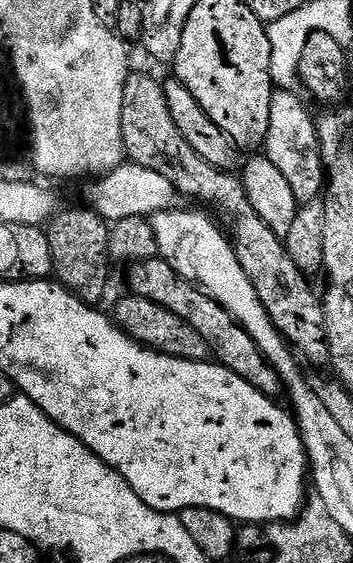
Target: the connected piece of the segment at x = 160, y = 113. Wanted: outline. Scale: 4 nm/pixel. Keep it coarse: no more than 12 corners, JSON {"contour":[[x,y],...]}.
{"contour":[[127,77],[130,163],[216,204],[237,262],[304,361],[330,365],[320,293],[242,179],[181,138],[162,83]]}

